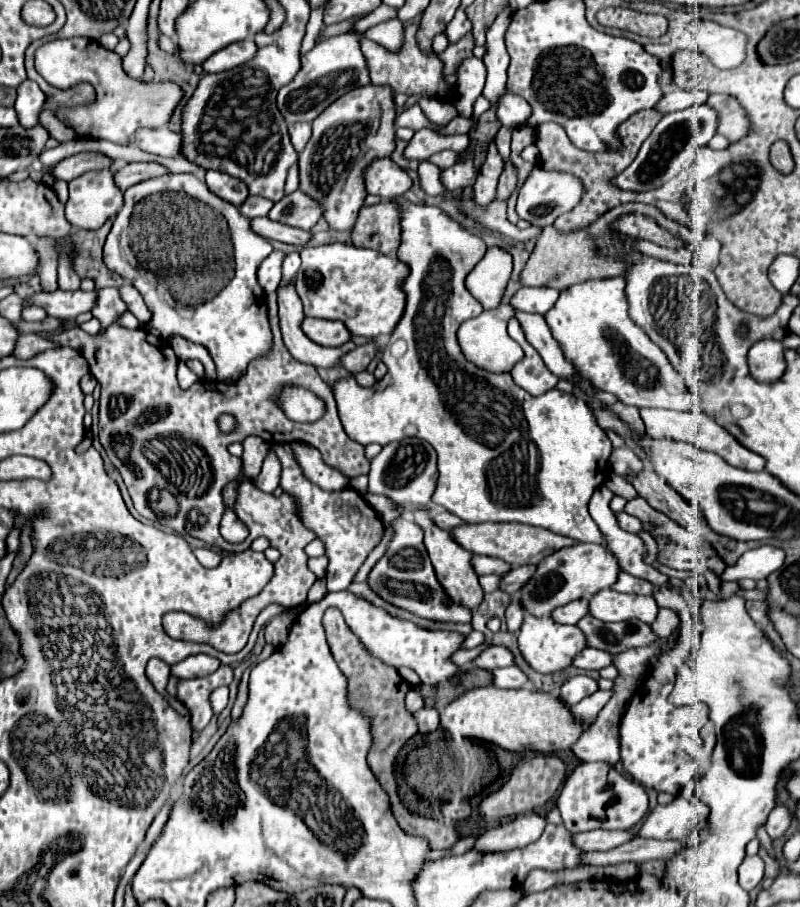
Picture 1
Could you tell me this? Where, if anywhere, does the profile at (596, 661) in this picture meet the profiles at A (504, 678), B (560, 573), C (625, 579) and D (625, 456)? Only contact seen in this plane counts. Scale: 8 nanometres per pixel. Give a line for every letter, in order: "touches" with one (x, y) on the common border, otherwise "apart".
A: apart
B: apart
C: apart
D: apart

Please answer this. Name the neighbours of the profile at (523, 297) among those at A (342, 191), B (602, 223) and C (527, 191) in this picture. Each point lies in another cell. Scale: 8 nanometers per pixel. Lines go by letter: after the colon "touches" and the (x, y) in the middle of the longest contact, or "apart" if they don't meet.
A: apart
B: touches (542, 286)
C: apart

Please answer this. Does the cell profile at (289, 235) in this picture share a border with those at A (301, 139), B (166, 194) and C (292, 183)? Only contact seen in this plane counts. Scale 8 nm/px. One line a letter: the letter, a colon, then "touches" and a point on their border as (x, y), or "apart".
A: apart
B: touches (257, 233)
C: apart

